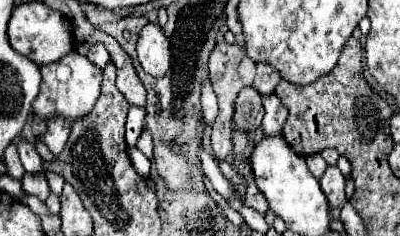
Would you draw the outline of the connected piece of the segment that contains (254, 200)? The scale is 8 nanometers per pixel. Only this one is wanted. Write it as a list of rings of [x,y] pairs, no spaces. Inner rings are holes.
[[[254,182],[248,184],[248,188],[246,188],[244,206],[250,206],[250,208],[254,208],[254,210],[260,212],[260,214],[266,214],[266,210],[268,210],[268,202],[266,202],[264,194],[258,190],[258,186],[256,186]]]

